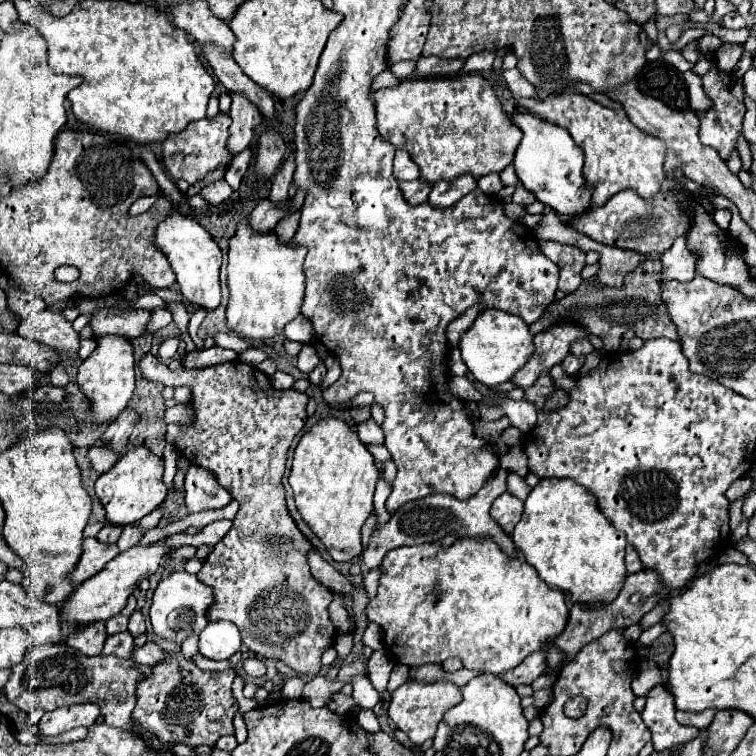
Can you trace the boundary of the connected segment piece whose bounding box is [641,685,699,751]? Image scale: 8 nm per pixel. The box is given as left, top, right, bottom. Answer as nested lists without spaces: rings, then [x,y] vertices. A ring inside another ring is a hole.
[[[657,685],[647,695],[647,705],[641,717],[653,733],[655,751],[667,751],[667,749],[681,747],[699,735],[699,729],[679,725],[675,719],[675,711],[677,709],[673,705],[673,695],[663,685]]]

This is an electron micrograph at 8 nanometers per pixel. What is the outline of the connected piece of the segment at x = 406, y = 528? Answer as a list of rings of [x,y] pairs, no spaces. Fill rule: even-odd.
[[[499,467],[491,477],[489,481],[485,483],[485,487],[475,493],[473,497],[461,501],[453,495],[447,495],[447,493],[433,493],[433,495],[427,495],[423,499],[413,499],[413,501],[407,501],[401,509],[397,509],[397,513],[391,515],[391,519],[383,525],[379,525],[373,535],[369,537],[369,543],[367,543],[367,549],[363,553],[363,561],[367,565],[367,569],[375,569],[381,559],[385,557],[387,551],[391,549],[397,549],[397,547],[403,547],[403,545],[421,545],[421,543],[435,543],[437,539],[449,535],[449,533],[457,533],[459,537],[487,537],[491,535],[501,547],[505,553],[509,553],[511,557],[519,557],[519,551],[515,549],[513,541],[505,535],[505,531],[489,517],[489,509],[495,501],[497,495],[503,495],[507,491],[507,469]]]

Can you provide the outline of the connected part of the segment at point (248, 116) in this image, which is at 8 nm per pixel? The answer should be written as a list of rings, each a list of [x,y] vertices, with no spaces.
[[[231,93],[233,105],[231,105],[231,137],[229,137],[229,151],[233,155],[239,155],[243,149],[247,149],[253,143],[253,135],[255,129],[261,125],[263,115],[257,109],[257,105],[253,105],[243,93]]]

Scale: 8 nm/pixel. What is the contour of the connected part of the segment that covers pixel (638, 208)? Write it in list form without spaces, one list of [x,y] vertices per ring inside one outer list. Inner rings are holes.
[[[675,187],[669,191],[659,191],[657,197],[653,197],[653,203],[641,199],[633,189],[627,189],[611,197],[603,207],[587,211],[569,225],[597,243],[635,251],[649,257],[649,255],[663,255],[677,237],[687,235],[687,231],[693,227],[693,219],[687,211],[683,211],[679,203],[679,191]]]

